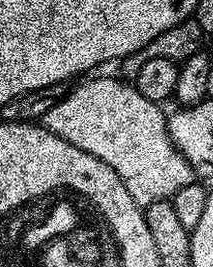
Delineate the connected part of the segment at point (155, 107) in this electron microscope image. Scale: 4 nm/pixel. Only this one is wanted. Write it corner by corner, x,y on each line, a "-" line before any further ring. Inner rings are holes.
92,78
73,85
57,100
42,119
42,125
54,136
62,136
66,144
98,156
126,184
126,192
134,196
141,208
171,200
178,188
197,181
192,165
178,152
168,135
168,120
161,103
146,100
131,81
119,82
116,78

